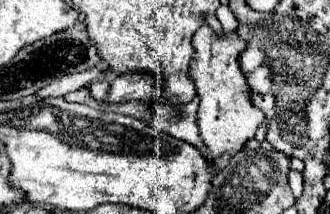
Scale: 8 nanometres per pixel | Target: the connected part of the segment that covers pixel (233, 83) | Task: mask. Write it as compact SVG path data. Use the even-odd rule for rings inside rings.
M204 26L194 34L192 46L196 52L192 56L188 76L192 78L196 96L200 98L198 106L200 138L208 146L212 160L224 154L234 156L244 148L248 140L254 138L258 126L264 120L264 112L250 102L250 88L238 66L238 54L244 50L244 42L238 38L238 34L218 38L212 30Z

